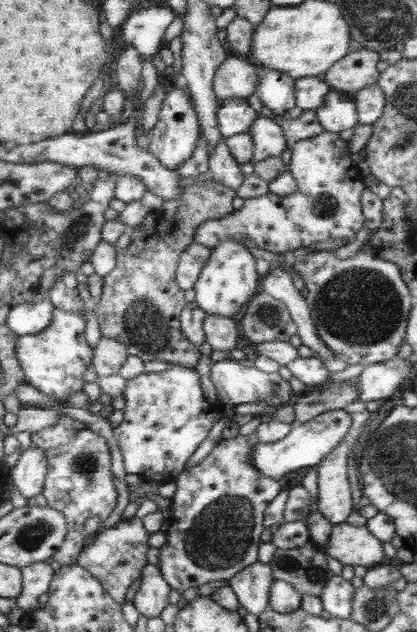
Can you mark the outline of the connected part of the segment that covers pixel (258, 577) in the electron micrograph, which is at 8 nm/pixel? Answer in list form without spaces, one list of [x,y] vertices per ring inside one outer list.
[[[256,561],[234,574],[228,580],[228,586],[237,596],[239,605],[246,609],[248,614],[260,616],[269,608],[274,579],[270,564]]]

